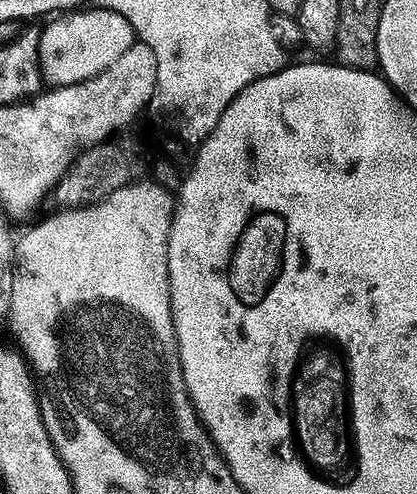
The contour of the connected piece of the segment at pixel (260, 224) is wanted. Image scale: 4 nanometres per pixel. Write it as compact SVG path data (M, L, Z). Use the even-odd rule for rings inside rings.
M262 205L247 216L241 230L224 271L229 278L229 290L233 290L232 297L241 302L241 306L256 306L277 286L277 278L281 278L279 264L287 242L285 218L277 218L275 212ZM241 250L245 250L245 254L241 254ZM237 278L241 278L241 282L237 282Z

